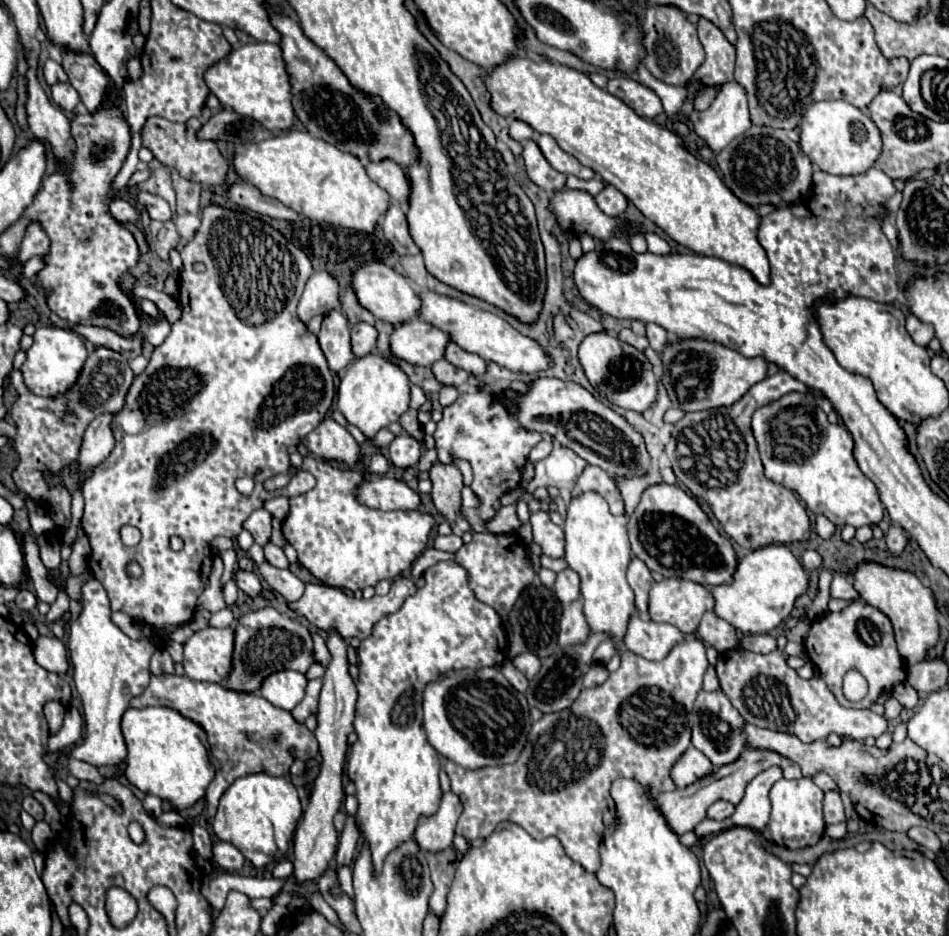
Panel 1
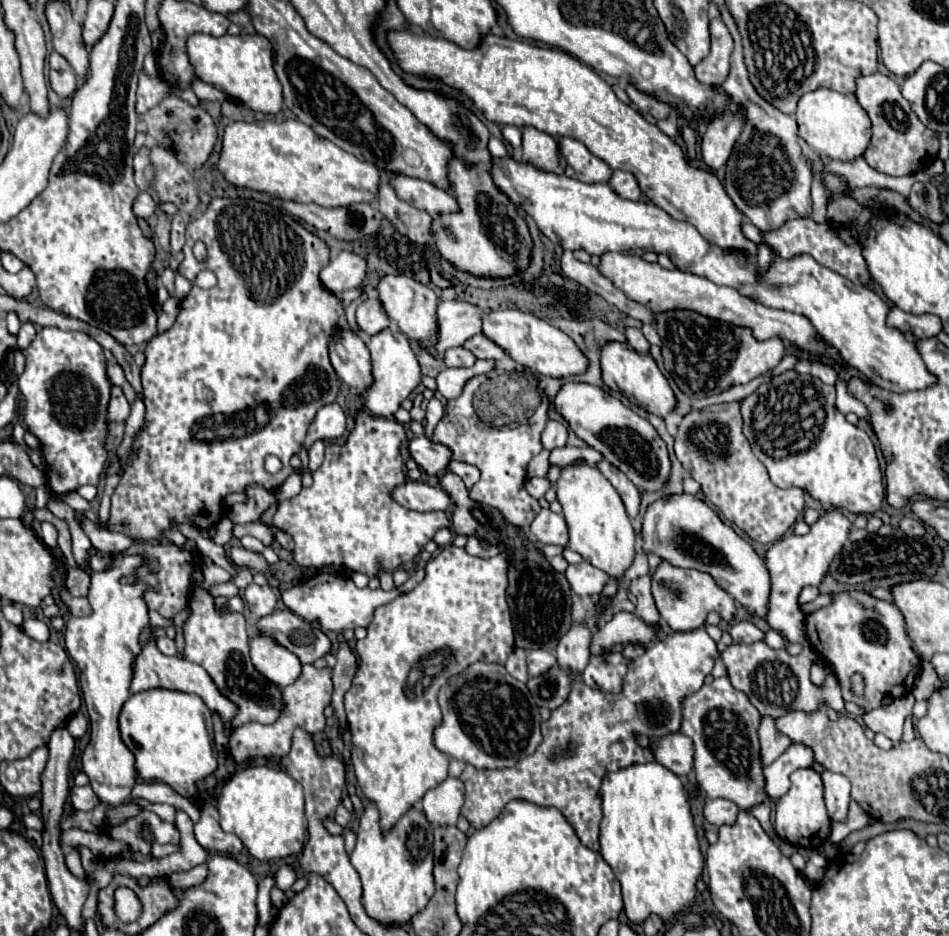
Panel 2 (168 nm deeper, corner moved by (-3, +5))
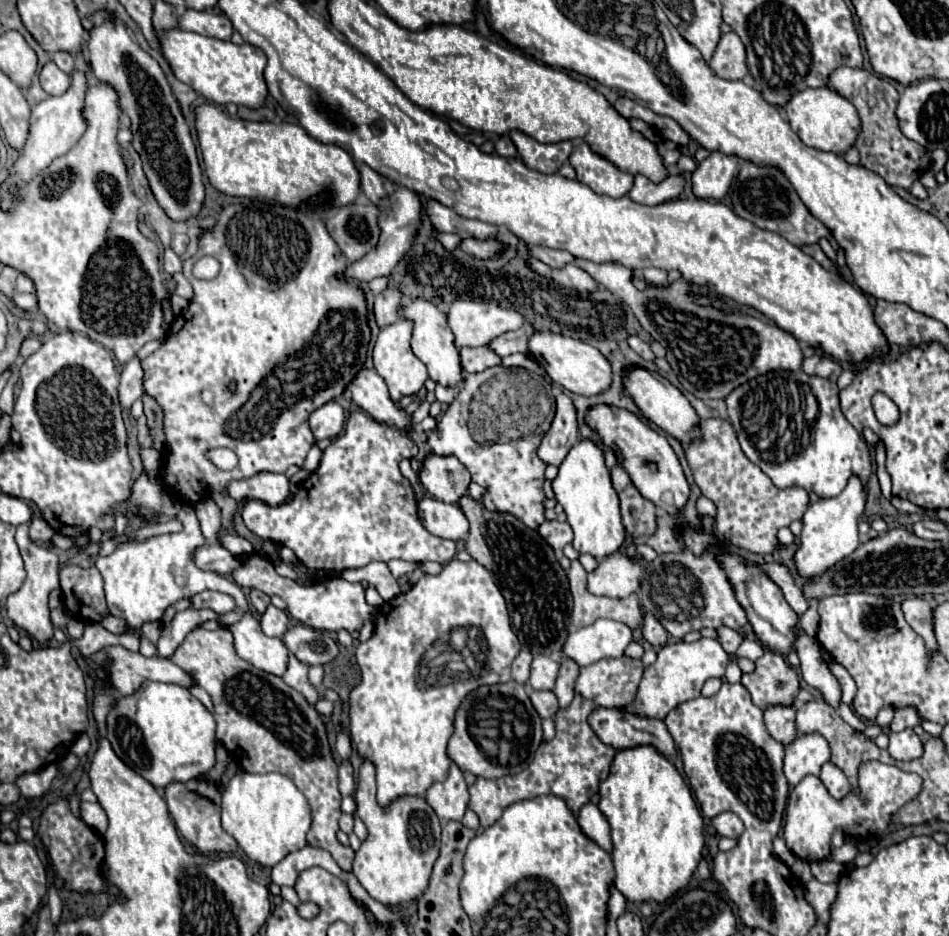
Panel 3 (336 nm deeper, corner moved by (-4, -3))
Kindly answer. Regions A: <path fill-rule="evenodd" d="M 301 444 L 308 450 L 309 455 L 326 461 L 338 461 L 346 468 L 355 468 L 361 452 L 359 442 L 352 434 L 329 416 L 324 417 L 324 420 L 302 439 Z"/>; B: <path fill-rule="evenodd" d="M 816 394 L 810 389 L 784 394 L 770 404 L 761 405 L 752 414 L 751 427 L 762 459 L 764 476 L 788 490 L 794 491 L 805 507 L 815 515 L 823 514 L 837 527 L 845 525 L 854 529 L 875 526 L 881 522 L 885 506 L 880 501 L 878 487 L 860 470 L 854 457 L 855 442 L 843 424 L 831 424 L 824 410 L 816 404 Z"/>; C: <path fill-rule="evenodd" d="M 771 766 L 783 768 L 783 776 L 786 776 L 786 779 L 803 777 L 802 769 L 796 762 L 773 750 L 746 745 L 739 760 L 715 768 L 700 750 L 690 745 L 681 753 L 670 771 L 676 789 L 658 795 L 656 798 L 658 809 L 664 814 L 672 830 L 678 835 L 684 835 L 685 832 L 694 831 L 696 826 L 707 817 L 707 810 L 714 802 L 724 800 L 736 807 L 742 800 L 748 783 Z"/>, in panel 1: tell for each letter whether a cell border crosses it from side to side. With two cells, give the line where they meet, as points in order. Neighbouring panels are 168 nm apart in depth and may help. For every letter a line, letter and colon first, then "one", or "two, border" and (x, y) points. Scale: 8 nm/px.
A: one
B: one
C: two, border (715, 769), (683, 787), (676, 787)

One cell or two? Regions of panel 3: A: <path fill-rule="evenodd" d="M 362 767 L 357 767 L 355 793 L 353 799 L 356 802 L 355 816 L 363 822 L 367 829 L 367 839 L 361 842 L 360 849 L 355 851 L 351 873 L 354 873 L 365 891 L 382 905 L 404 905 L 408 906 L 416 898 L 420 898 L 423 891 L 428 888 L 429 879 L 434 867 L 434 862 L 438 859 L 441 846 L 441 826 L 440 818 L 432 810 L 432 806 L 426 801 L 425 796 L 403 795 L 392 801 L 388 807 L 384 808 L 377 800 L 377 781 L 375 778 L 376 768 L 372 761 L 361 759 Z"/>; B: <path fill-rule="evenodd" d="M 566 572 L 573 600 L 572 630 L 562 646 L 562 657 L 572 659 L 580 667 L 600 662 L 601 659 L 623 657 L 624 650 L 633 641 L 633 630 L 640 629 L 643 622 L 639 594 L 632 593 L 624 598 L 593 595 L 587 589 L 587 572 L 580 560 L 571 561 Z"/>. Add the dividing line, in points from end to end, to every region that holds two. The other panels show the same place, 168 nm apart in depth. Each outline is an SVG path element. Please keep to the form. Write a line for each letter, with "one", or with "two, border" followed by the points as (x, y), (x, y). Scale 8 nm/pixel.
A: one
B: two, border (572, 629), (590, 625), (598, 618), (606, 617), (623, 622), (632, 630)

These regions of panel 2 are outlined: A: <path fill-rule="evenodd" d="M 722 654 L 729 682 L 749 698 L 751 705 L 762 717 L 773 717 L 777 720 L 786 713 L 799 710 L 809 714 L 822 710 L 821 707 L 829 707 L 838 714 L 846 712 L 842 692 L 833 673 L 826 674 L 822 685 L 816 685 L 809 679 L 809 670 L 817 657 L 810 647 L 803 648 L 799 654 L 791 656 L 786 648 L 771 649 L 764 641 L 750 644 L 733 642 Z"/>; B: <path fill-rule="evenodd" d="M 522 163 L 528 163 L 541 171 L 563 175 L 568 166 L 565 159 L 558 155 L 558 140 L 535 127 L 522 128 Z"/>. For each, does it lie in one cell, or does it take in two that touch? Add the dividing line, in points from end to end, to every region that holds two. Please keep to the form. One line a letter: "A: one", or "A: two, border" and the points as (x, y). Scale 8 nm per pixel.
A: one
B: one

